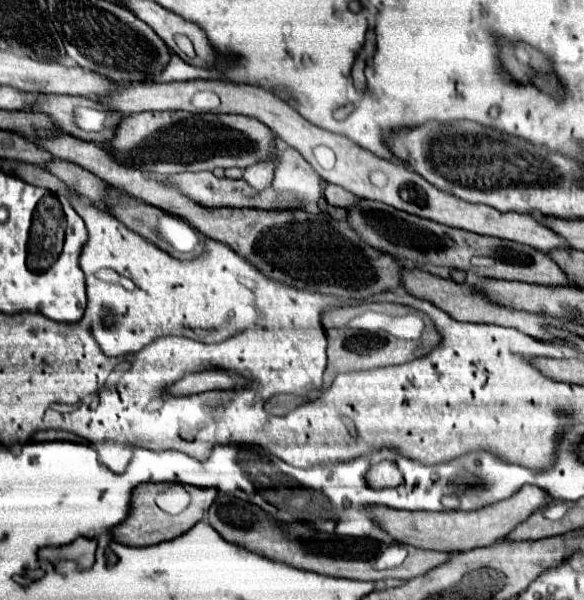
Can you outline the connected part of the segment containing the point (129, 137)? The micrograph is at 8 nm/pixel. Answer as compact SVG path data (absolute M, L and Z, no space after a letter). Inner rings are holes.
M138 112L122 118L116 134L102 146L124 166L136 166L148 174L170 176L178 172L196 172L220 168L248 168L258 162L278 162L276 134L260 120L230 114L190 114L190 112Z

